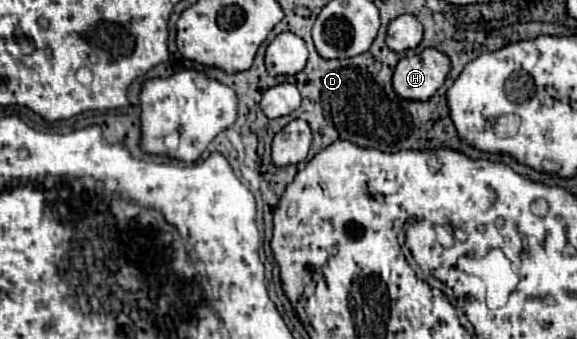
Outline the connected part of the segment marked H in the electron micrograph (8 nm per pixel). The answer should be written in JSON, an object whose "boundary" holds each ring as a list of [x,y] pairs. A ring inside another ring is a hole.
{"boundary":[[[425,49],[419,55],[403,57],[393,73],[393,91],[401,99],[409,101],[425,101],[435,95],[449,73],[449,57],[435,51]]]}

